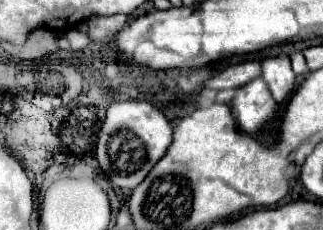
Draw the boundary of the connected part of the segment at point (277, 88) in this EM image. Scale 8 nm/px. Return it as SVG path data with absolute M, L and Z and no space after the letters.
M287 55L269 57L261 63L263 81L267 83L271 95L279 105L285 105L295 91L295 73L291 69L291 61Z

